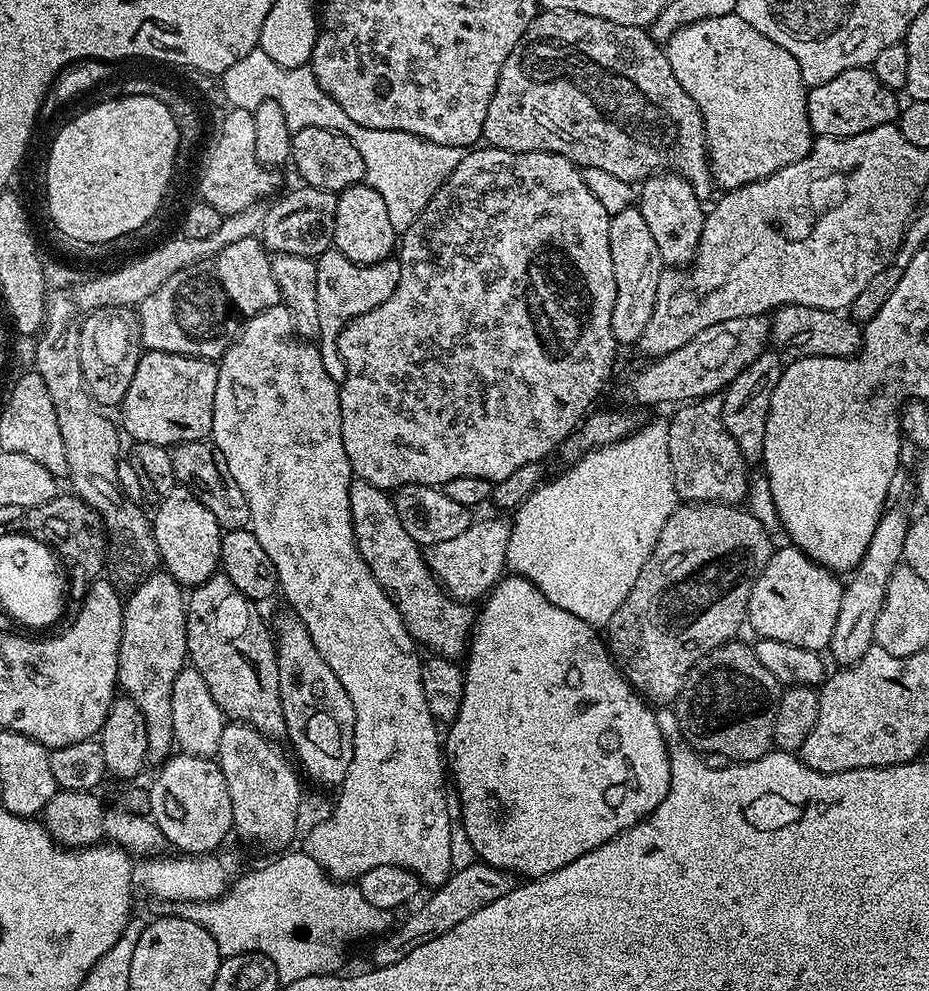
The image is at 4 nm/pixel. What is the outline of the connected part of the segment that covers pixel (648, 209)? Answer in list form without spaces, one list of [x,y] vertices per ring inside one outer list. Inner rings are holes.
[[[667,170],[658,172],[639,185],[638,207],[642,218],[646,218],[646,226],[650,229],[650,235],[653,236],[654,242],[658,242],[658,254],[665,266],[684,266],[695,257],[706,215],[705,205],[700,204],[703,204],[701,197],[694,194],[688,180],[684,180],[677,172]]]

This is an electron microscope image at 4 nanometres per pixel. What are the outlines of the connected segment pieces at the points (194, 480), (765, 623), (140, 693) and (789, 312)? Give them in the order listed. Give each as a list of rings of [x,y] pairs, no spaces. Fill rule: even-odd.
[[[211,439],[177,444],[171,449],[171,454],[177,481],[195,492],[196,497],[208,507],[210,514],[214,514],[221,529],[249,527],[250,506],[246,506],[246,494],[242,494],[238,482],[232,480],[226,458],[222,458],[222,450],[218,450],[218,446]]]
[[[795,546],[777,547],[760,577],[754,582],[748,603],[747,627],[752,627],[759,639],[775,638],[823,653],[831,645],[834,622],[842,610],[844,584],[837,573],[828,571]]]
[[[157,570],[151,576],[145,578],[135,588],[127,593],[124,600],[124,621],[122,622],[122,642],[118,650],[118,674],[116,679],[118,681],[118,688],[123,695],[129,696],[132,701],[142,710],[142,716],[146,718],[146,738],[148,739],[148,764],[154,766],[163,765],[164,761],[169,756],[173,755],[174,745],[176,739],[174,738],[174,713],[173,704],[170,703],[172,695],[174,694],[174,678],[178,678],[180,671],[186,667],[186,657],[188,654],[188,609],[186,607],[186,592],[182,585],[179,584],[172,576],[163,570]]]
[[[784,304],[770,316],[770,340],[777,353],[788,358],[801,356],[857,355],[862,348],[862,328],[843,311],[831,312],[814,306]],[[785,352],[785,353],[784,353]]]

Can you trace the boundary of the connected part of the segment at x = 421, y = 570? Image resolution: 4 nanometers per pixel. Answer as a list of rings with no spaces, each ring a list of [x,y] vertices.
[[[353,479],[350,486],[350,518],[354,538],[362,558],[370,566],[370,574],[382,586],[400,611],[404,625],[417,645],[424,644],[429,653],[449,658],[465,655],[466,645],[474,627],[474,612],[467,603],[453,600],[428,568],[421,545],[406,534],[398,518],[395,499],[385,489],[365,480]]]

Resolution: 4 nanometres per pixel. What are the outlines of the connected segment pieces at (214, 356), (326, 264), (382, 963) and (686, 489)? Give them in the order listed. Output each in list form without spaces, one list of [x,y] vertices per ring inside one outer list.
[[[259,235],[241,238],[214,254],[210,258],[191,264],[189,268],[178,270],[150,298],[140,300],[140,343],[154,352],[169,352],[179,356],[196,356],[199,360],[219,361],[233,339],[234,333],[243,321],[258,315],[262,310],[270,310],[281,303],[278,282],[274,282],[274,270],[270,253],[264,247]]]
[[[335,250],[323,252],[315,257],[315,262],[318,270],[318,347],[326,374],[330,374],[339,386],[346,378],[346,362],[340,353],[342,330],[354,318],[374,310],[374,306],[382,306],[382,302],[394,294],[394,286],[398,286],[400,277],[400,262],[389,258],[377,264],[355,264],[346,258],[346,254]]]
[[[477,862],[460,871],[453,871],[447,882],[441,888],[435,889],[431,893],[432,897],[400,929],[397,927],[375,941],[377,944],[372,950],[371,963],[377,968],[385,968],[402,962],[402,958],[406,958],[410,950],[418,950],[418,946],[426,942],[434,942],[434,938],[442,938],[446,930],[454,930],[458,922],[482,910],[482,906],[490,906],[494,898],[502,898],[502,894],[510,894],[510,890],[514,890],[517,886],[518,880],[513,873],[483,862]]]
[[[705,398],[677,407],[668,420],[670,434],[670,466],[674,474],[674,490],[681,501],[693,504],[743,505],[748,492],[748,471],[736,440],[730,438],[720,420],[720,400]]]

